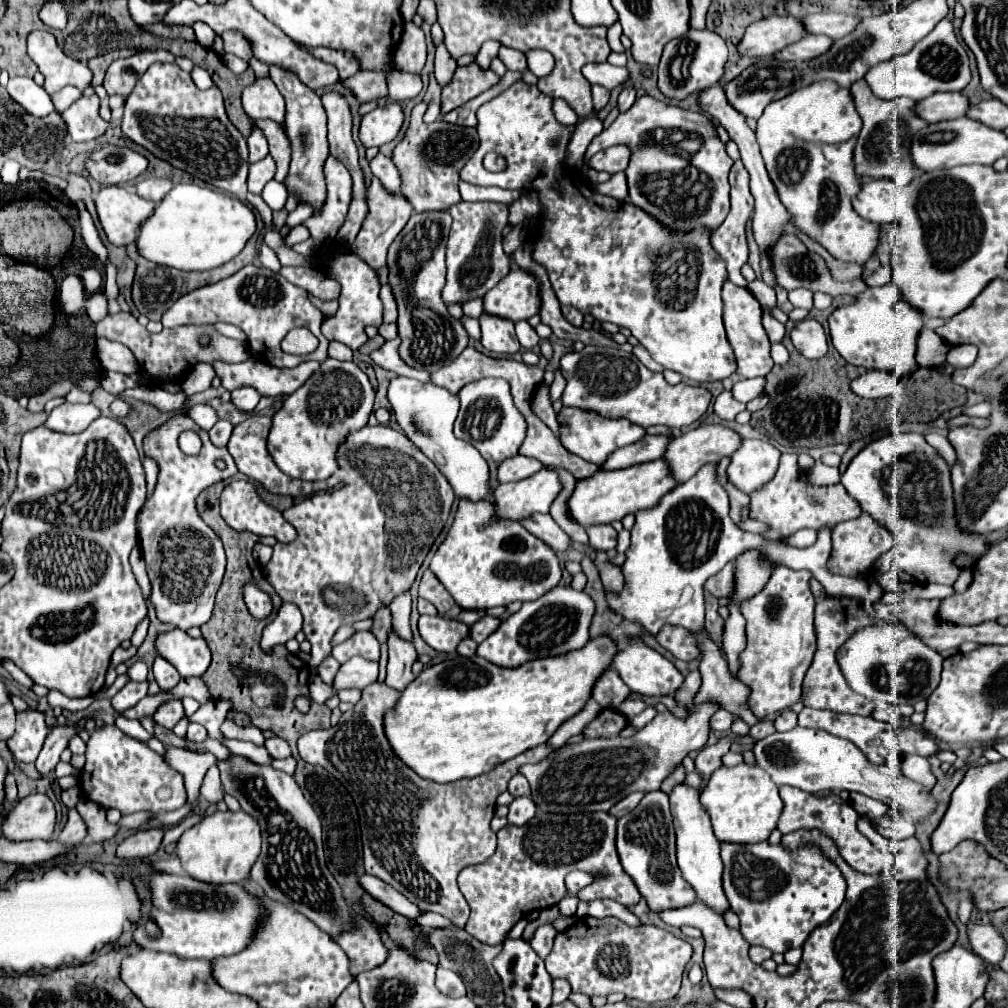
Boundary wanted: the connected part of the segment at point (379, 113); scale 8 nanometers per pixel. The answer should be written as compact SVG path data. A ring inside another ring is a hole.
M392 101L390 105L376 107L372 113L366 113L360 123L360 141L366 147L380 147L398 137L404 123L404 111L400 103Z

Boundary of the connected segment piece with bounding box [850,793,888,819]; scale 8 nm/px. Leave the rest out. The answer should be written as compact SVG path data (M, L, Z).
M852 793L850 801L852 801L852 807L860 813L860 817L876 819L876 817L882 817L888 811L888 807L884 807L882 803L876 803L876 799L868 799L866 795Z

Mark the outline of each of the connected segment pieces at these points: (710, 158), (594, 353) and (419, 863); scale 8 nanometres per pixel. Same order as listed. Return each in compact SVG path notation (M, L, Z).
M644 95L636 99L636 103L624 115L618 115L608 129L594 137L594 141L588 147L586 159L612 145L626 145L630 149L630 163L626 169L628 203L650 213L658 223L662 223L666 229L674 233L690 233L698 227L716 231L722 225L730 211L728 173L734 161L728 157L726 145L718 139L716 127L704 113L694 113L674 105L666 105Z
M586 345L580 353L566 353L560 359L560 371L568 381L562 393L564 405L594 409L600 415L608 417L624 417L640 427L688 427L706 413L712 399L712 395L704 387L690 387L686 383L668 385L662 373L650 371L632 353L626 353L620 347Z
M372 683L362 691L362 699L354 709L342 713L334 731L318 729L302 735L298 739L298 753L306 763L322 765L352 795L360 819L366 873L392 885L420 909L440 913L454 921L454 925L464 927L470 909L458 889L456 877L462 867L482 863L482 859L494 853L496 833L490 829L490 821L496 797L506 791L518 767L538 763L554 753L554 749L540 745L496 765L480 777L444 785L432 783L404 765L386 739L384 715L396 707L398 699L398 691L392 691L384 683Z

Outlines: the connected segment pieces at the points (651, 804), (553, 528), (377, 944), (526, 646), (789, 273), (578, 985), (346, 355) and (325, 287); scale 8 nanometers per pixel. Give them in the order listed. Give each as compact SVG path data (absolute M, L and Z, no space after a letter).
M662 791L646 793L646 797L638 803L636 809L618 819L616 847L624 871L634 879L638 891L648 901L648 907L652 911L658 913L672 907L684 907L696 901L696 893L692 893L692 887L684 883L680 869L676 865L676 839L666 793Z
M536 513L522 519L520 523L524 523L524 529L528 529L538 539L548 543L554 551L566 551L570 547L570 537L558 527L558 523L550 515Z
M360 919L360 931L354 931L350 935L342 935L340 939L336 939L336 943L348 955L352 975L374 969L380 963L384 963L388 957L388 951L380 941L380 933L366 919Z
M556 585L540 599L522 603L518 613L502 619L500 627L478 645L476 653L500 667L520 667L522 663L538 657L552 657L580 649L590 639L588 629L594 613L596 605L586 591L576 591L570 585Z
M784 235L784 239L780 239L780 243L776 245L776 249L772 249L772 265L774 265L774 271L776 271L776 279L778 279L778 285L784 287L786 291L792 291L796 287L804 287L804 289L810 289L810 291L822 291L822 293L828 293L832 297L836 295L858 295L860 291L866 289L866 283L862 279L852 279L852 281L836 281L826 265L826 261L808 251L806 245L798 239L798 237L792 237L792 235Z
M584 917L578 919L576 925L572 925L568 931L559 932L556 935L552 947L552 953L546 957L546 969L552 977L562 977L572 985L572 991L584 993L584 995L610 995L616 991L626 993L628 999L640 999L646 1003L656 1003L656 1001L668 1001L676 997L680 991L680 981L684 967L688 965L692 957L692 945L680 937L674 937L672 933L652 927L652 925L642 925L642 927L630 927L614 917L606 919L594 919L594 917Z
M332 341L328 347L328 355L336 357L336 359L352 359L352 349L348 349L344 343Z
M300 265L300 267L282 267L280 275L286 277L296 287L302 287L304 291L322 300L338 299L340 295L340 284L322 275L322 271Z

